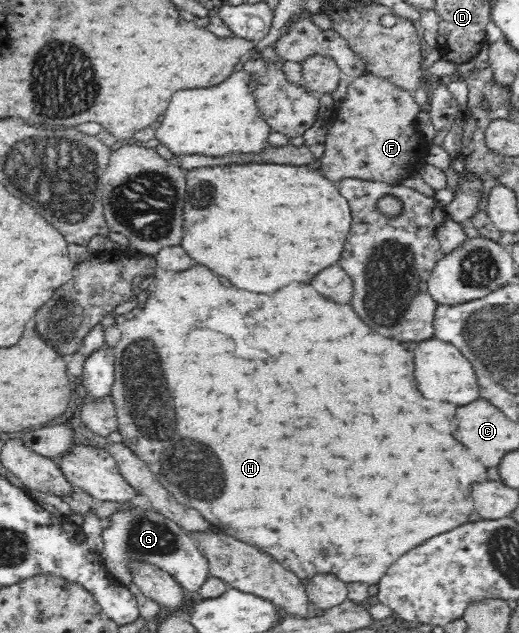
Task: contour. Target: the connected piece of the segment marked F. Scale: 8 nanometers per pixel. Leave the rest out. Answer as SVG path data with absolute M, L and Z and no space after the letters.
M369 72L359 78L350 79L345 98L336 102L335 113L327 125L325 150L320 158L321 174L329 180L359 178L395 186L416 171L418 165L425 163L429 142L416 122L420 108L412 93L397 87L387 78Z

